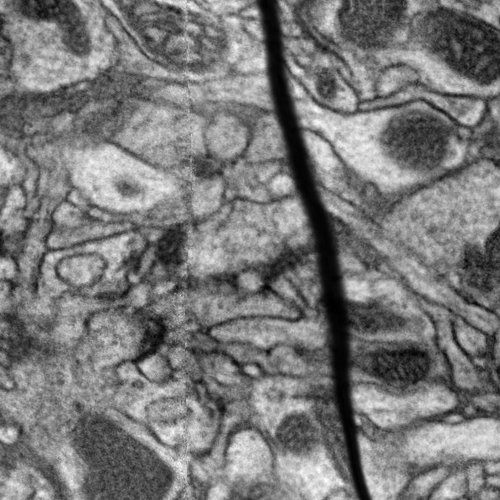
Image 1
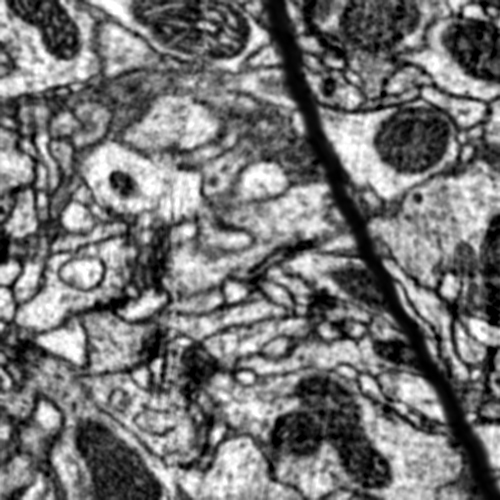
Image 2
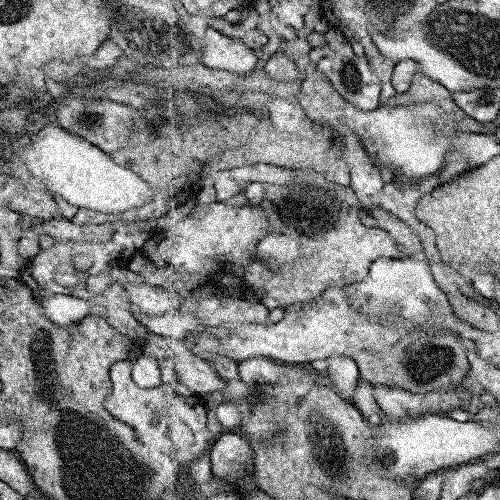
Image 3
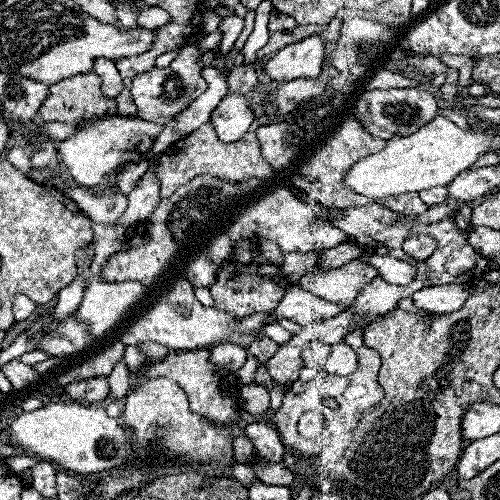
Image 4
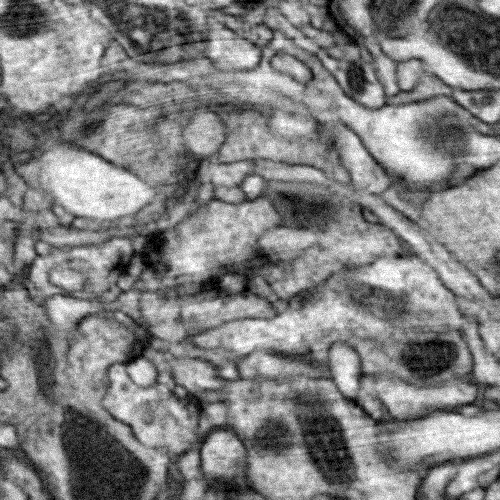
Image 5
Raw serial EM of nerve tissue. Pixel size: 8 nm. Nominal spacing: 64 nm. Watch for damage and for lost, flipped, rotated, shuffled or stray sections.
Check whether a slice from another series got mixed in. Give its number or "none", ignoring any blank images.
none

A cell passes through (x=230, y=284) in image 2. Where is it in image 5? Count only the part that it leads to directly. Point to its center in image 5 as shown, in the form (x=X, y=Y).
(x=234, y=284)

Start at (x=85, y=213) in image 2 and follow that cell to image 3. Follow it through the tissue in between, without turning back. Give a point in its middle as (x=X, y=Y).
(x=8, y=193)

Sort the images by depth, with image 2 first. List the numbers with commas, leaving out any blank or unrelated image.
2, 1, 5, 3, 4

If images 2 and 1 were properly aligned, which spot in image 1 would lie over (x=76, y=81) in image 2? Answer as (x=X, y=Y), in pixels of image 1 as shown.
(x=86, y=80)

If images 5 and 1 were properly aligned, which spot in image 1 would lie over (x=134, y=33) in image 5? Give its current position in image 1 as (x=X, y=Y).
(x=146, y=30)

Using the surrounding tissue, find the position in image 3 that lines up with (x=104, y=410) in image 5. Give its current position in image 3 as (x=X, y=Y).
(x=105, y=411)

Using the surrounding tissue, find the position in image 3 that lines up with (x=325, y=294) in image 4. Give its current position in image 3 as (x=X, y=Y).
(x=158, y=309)

